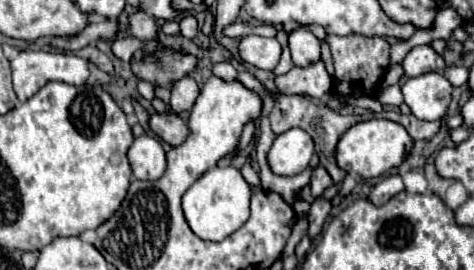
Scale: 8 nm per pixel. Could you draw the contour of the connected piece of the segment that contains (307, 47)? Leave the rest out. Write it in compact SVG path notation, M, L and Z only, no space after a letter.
M294 29L288 37L292 61L296 67L310 67L320 61L320 41L306 29Z

